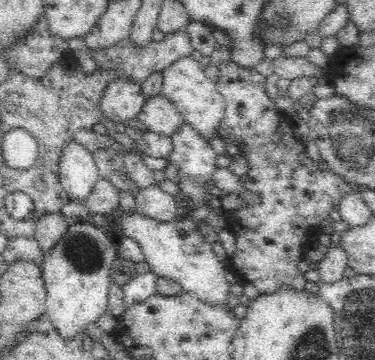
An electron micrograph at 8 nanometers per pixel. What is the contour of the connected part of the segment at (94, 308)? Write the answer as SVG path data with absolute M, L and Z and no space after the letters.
M80 221L70 224L59 242L50 251L43 252L40 266L47 290L45 312L54 330L64 339L84 332L86 326L97 323L106 313L110 271L117 256L116 239L104 230Z

